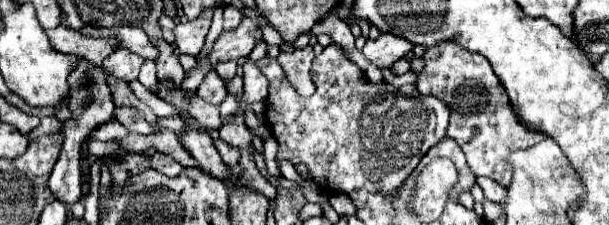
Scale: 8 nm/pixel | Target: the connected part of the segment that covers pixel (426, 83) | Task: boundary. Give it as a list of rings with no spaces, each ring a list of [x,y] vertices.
[[[444,41],[436,47],[428,49],[424,55],[426,67],[418,73],[418,91],[424,95],[434,95],[450,107],[450,125],[448,137],[452,137],[460,149],[464,151],[472,173],[484,175],[500,183],[502,187],[510,187],[512,183],[512,167],[508,157],[512,151],[528,149],[544,141],[548,135],[542,131],[532,131],[516,117],[510,99],[494,75],[486,57],[478,53],[470,53],[456,43]]]

